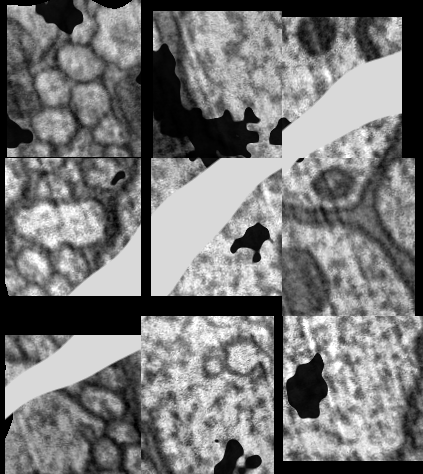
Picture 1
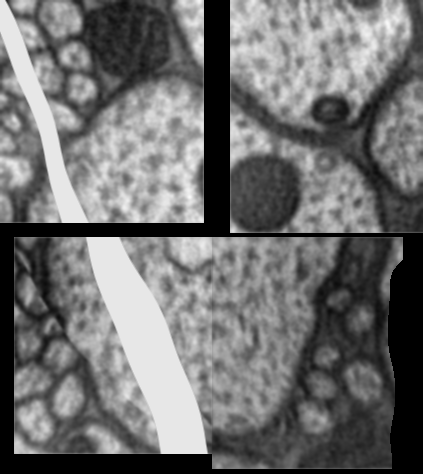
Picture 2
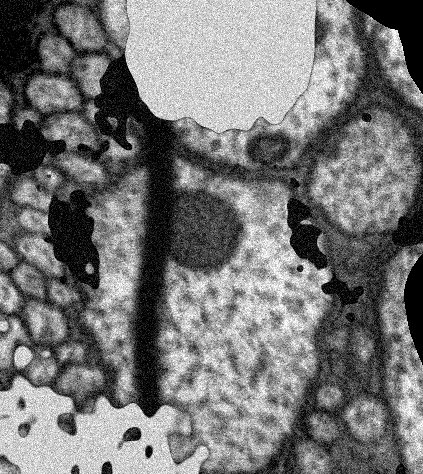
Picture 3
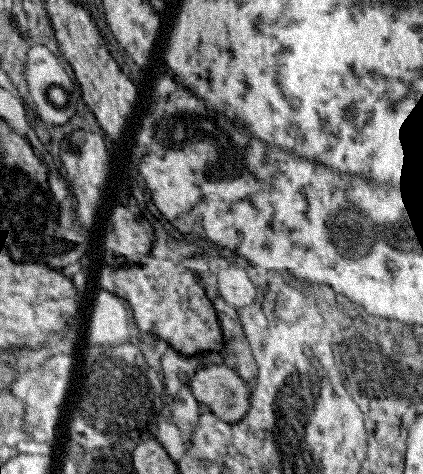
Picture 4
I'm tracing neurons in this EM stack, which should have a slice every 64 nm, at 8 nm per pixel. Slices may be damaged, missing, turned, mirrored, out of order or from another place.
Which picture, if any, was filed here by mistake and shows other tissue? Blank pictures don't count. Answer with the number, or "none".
4

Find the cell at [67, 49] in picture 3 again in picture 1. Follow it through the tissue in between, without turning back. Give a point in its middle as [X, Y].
[54, 88]

